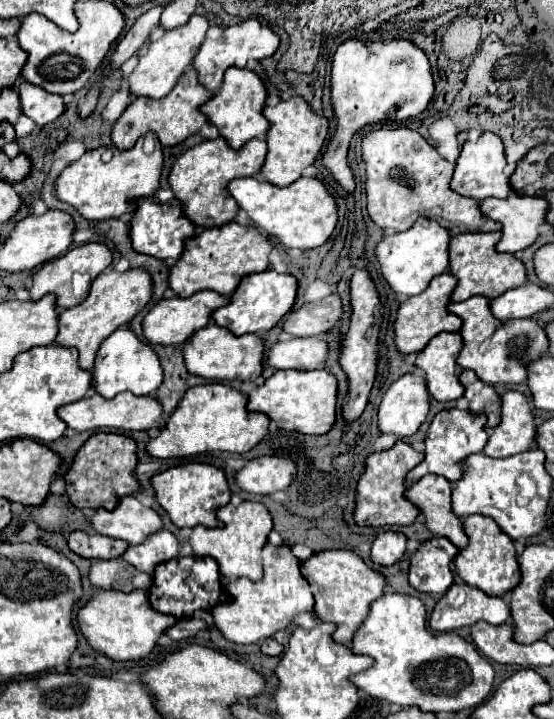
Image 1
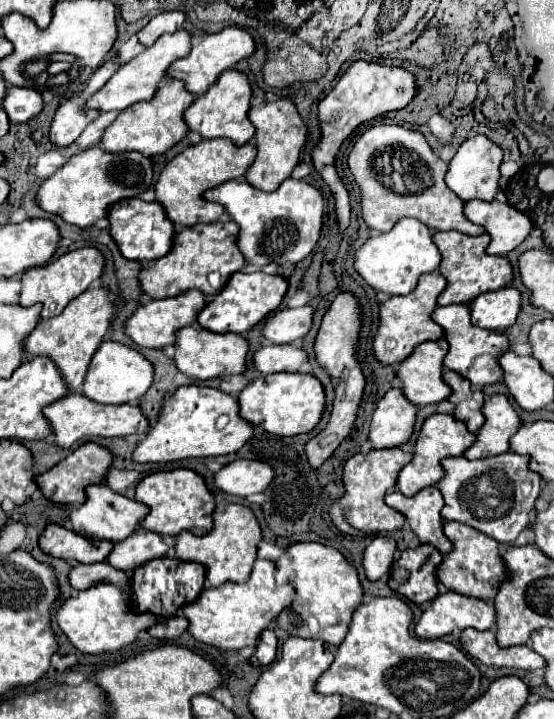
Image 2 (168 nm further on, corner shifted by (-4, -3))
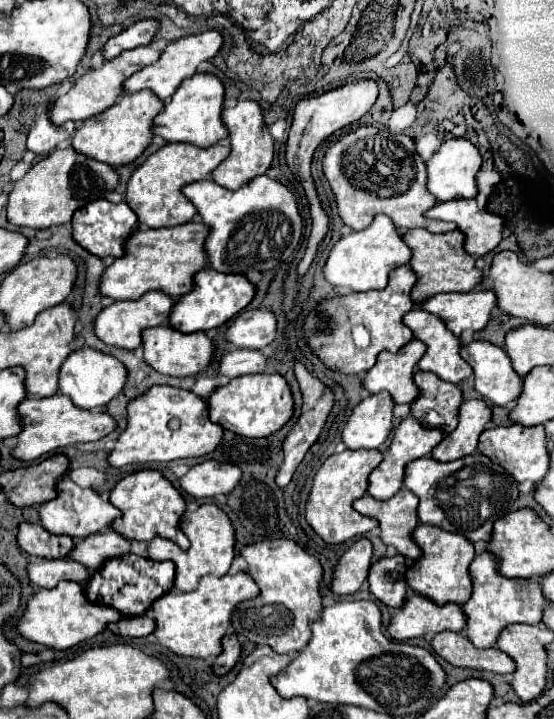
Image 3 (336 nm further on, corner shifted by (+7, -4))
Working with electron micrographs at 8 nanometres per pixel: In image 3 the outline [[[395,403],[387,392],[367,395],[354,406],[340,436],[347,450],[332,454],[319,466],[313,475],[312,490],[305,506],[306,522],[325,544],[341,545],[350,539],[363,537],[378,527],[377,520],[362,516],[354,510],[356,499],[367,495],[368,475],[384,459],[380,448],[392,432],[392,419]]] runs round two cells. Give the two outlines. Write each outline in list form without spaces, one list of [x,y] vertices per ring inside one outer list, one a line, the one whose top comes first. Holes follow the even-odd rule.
[[[387,392],[367,395],[354,406],[340,436],[346,448],[380,449],[392,432],[395,403]]]
[[[347,449],[342,453],[330,455],[319,466],[313,475],[312,490],[306,501],[305,519],[311,530],[314,530],[325,544],[343,546],[350,539],[363,537],[378,527],[377,520],[356,512],[353,503],[356,499],[367,495],[368,475],[382,459],[384,455],[380,449]]]

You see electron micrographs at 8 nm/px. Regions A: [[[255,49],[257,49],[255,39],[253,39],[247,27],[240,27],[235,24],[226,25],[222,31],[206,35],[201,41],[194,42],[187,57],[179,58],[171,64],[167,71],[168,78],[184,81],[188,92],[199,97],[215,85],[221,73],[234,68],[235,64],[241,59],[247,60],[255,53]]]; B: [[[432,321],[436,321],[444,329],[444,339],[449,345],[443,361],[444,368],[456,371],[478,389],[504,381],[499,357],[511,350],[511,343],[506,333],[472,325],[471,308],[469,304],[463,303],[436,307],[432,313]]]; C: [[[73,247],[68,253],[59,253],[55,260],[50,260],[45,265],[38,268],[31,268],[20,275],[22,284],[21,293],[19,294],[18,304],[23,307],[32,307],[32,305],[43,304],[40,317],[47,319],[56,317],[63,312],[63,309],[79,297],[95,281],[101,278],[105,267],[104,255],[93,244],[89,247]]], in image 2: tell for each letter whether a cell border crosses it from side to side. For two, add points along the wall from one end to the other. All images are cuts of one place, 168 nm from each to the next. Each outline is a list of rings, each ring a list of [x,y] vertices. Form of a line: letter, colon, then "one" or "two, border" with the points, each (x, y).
A: one
B: one
C: one

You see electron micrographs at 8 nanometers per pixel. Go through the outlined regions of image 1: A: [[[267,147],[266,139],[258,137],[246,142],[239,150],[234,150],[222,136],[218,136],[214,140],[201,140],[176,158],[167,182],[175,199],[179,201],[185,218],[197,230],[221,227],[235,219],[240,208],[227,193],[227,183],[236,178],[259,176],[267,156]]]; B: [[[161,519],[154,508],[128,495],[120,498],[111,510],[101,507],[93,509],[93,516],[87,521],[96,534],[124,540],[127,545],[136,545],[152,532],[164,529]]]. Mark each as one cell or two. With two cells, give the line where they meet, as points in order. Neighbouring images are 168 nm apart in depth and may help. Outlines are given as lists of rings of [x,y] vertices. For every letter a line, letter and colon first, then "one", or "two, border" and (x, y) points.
A: one
B: one

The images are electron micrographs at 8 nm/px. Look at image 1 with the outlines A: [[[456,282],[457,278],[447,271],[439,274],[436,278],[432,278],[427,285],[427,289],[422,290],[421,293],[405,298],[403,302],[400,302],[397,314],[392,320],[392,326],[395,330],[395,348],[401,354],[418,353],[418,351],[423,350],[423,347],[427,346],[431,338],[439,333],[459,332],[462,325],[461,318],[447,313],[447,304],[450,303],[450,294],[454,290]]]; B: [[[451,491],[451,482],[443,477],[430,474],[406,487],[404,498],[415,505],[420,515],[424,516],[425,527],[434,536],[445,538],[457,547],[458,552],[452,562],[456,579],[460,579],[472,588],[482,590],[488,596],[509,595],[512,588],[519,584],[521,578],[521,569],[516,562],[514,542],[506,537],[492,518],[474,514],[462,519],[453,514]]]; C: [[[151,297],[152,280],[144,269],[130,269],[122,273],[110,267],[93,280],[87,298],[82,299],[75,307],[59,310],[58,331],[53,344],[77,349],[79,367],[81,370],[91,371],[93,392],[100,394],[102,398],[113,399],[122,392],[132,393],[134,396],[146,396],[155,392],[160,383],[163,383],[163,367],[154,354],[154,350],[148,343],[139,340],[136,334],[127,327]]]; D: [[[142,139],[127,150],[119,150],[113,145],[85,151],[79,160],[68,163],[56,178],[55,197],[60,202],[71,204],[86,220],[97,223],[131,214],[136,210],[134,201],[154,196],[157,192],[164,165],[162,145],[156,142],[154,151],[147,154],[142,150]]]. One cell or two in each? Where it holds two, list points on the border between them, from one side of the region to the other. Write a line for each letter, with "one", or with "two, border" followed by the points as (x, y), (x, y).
A: one
B: two, border (462, 519), (462, 529), (466, 535), (467, 543), (458, 550)
C: two, border (126, 326), (120, 326), (115, 329), (100, 344), (95, 354), (91, 371)
D: one

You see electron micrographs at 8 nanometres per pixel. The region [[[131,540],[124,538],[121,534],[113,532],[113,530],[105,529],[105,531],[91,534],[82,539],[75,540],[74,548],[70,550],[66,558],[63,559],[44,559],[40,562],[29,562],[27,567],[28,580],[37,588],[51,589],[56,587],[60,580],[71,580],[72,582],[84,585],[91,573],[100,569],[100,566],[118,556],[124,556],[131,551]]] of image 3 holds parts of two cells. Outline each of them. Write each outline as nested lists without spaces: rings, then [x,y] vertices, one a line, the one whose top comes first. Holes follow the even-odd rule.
[[[113,530],[91,534],[82,539],[75,540],[74,548],[70,550],[66,558],[73,562],[79,562],[90,573],[100,569],[100,566],[118,556],[124,556],[131,551],[131,540],[124,538]]]
[[[67,558],[29,562],[27,571],[28,580],[37,588],[44,589],[56,587],[60,580],[71,580],[84,585],[91,578],[91,573],[85,566]]]

